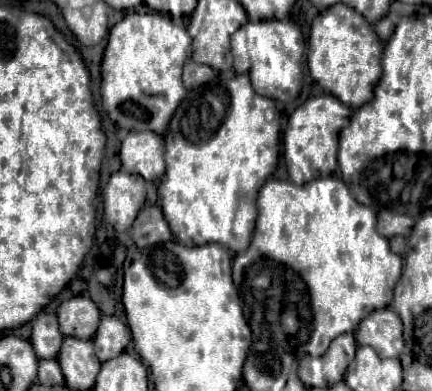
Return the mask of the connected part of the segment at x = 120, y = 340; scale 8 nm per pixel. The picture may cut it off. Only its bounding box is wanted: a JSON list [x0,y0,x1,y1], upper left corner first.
[93,317,131,363]

